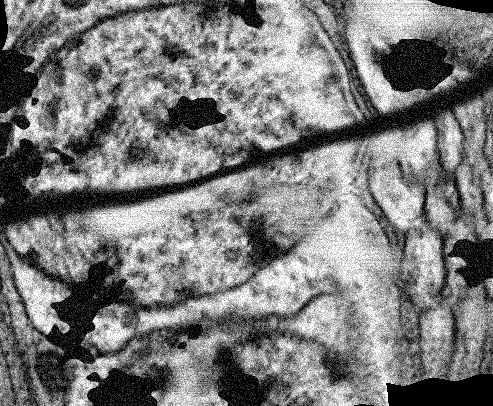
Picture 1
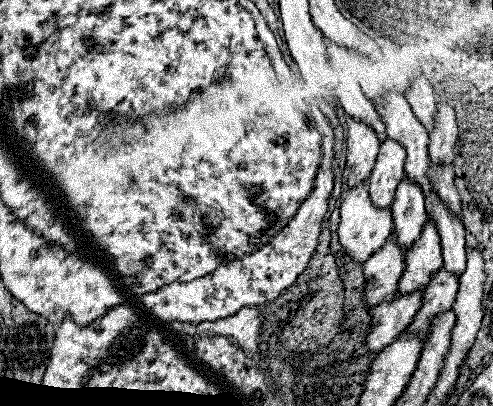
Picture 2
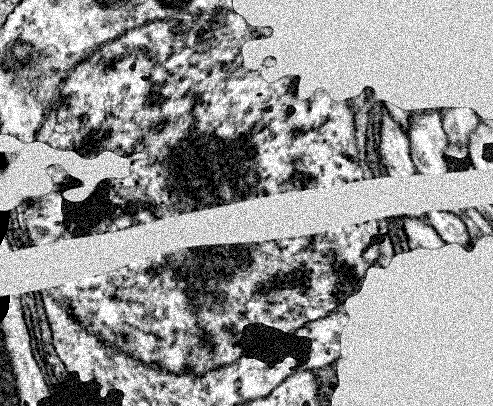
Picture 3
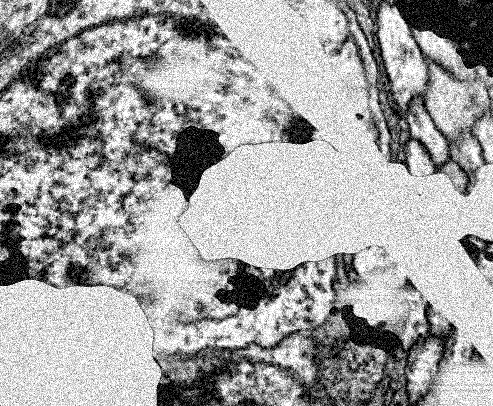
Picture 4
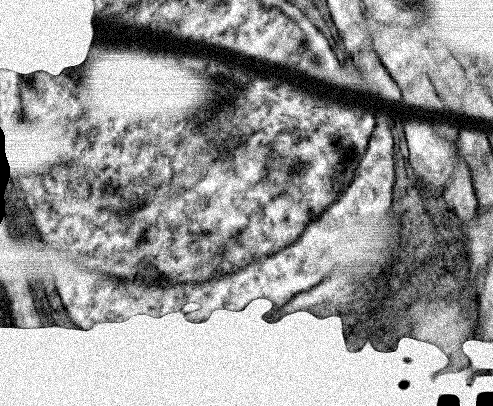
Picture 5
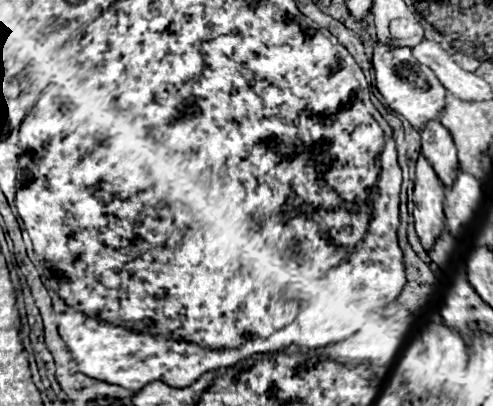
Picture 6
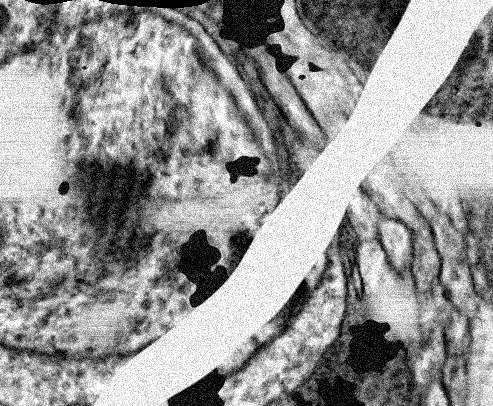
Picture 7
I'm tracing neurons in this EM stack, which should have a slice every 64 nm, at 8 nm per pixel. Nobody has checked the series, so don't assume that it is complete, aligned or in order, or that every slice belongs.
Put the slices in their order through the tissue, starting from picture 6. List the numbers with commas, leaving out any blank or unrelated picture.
6, 1, 4, 2, 5, 7, 3

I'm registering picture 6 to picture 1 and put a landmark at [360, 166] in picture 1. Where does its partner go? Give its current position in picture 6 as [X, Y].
[407, 216]

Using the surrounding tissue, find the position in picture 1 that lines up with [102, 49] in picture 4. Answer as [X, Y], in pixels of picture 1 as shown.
[122, 42]

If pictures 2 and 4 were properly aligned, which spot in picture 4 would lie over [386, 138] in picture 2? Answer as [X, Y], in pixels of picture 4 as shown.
[443, 155]

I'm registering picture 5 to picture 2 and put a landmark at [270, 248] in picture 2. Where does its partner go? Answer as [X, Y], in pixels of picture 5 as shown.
[355, 188]

